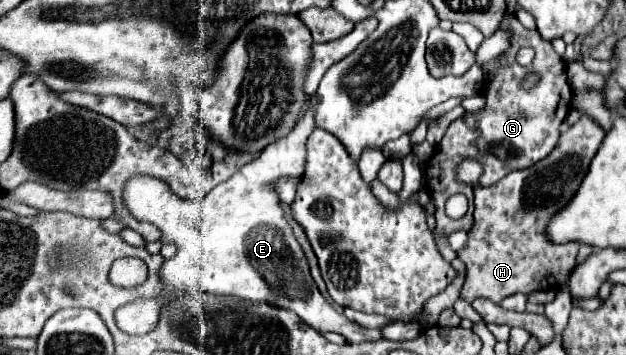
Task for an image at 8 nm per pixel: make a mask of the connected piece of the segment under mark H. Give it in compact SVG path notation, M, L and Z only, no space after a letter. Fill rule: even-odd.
M581 114L581 120L561 134L551 156L507 174L493 186L475 186L475 222L467 232L465 248L457 252L467 266L467 278L461 288L465 302L487 298L499 304L511 294L557 288L557 284L569 278L579 244L555 246L545 240L543 228L547 220L571 200L575 188L579 188L603 136L605 132L591 118Z

